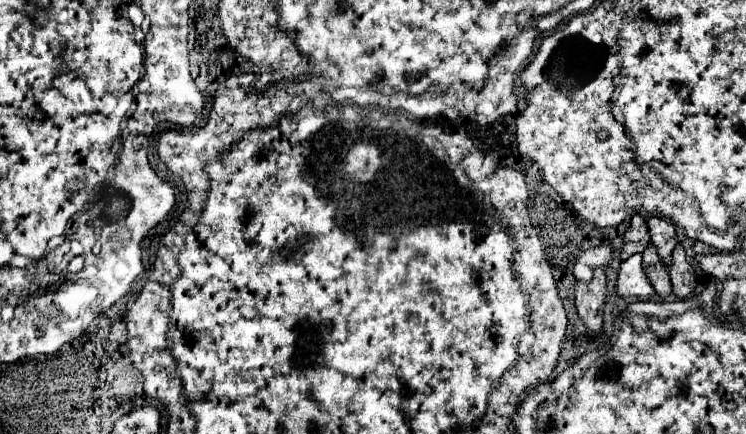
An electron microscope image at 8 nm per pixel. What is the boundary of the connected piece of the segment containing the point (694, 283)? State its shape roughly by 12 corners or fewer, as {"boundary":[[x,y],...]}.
{"boundary":[[682,245],[674,249],[670,265],[672,293],[680,299],[698,287]]}

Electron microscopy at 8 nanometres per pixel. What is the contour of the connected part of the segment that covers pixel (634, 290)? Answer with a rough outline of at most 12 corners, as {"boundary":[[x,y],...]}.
{"boundary":[[642,253],[622,263],[618,295],[650,299],[656,295],[642,269]]}

